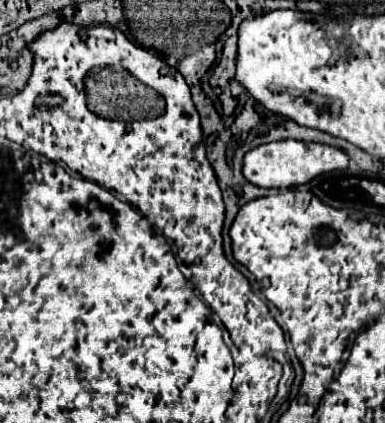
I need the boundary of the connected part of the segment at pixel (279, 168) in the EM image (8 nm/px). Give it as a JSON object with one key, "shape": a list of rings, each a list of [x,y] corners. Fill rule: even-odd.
{"shape":[[[279,140],[271,144],[261,144],[253,150],[249,150],[243,158],[243,174],[245,180],[259,186],[259,188],[289,188],[289,186],[299,186],[307,184],[319,174],[333,172],[333,170],[343,170],[347,168],[349,158],[343,150],[325,146],[325,144],[305,144],[299,140]]]}

